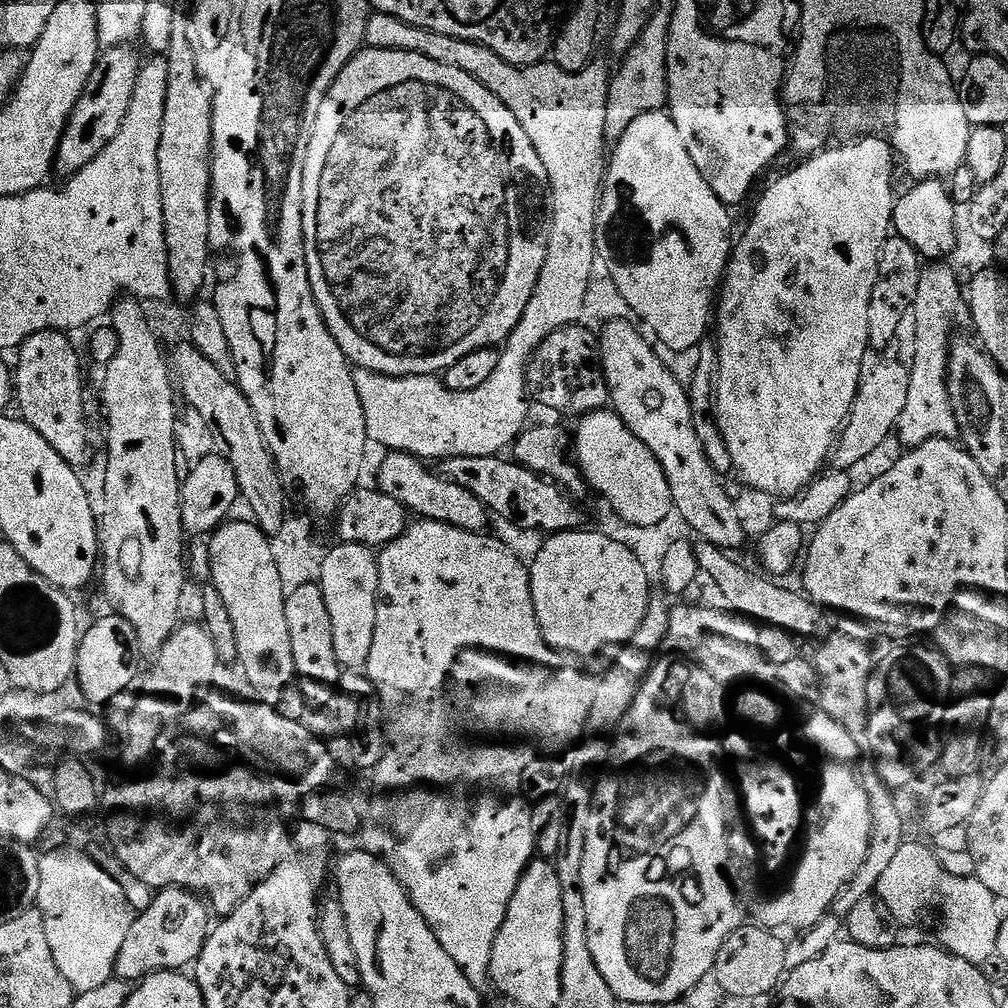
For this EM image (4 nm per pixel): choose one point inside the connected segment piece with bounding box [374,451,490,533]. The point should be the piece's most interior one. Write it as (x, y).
(405, 478)

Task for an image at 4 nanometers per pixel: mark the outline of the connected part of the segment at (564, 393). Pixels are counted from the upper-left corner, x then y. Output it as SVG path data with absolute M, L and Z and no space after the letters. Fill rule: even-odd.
M583 323L568 324L565 328L554 330L534 350L528 359L528 390L533 401L544 408L553 408L556 412L569 412L572 416L583 418L590 412L607 409L610 404L608 383L604 373L604 363L600 360L600 342L595 331L584 328Z

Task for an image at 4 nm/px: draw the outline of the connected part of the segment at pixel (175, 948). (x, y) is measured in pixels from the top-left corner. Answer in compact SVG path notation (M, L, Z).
M187 888L159 889L150 908L133 919L130 934L126 934L122 950L118 950L115 979L139 982L150 972L184 970L187 964L195 965L214 927L211 915L209 901L203 895Z

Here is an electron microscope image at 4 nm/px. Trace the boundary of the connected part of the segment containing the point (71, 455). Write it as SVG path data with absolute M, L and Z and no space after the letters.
M39 332L20 345L20 361L14 364L14 396L18 404L20 400L20 408L24 411L21 413L28 425L38 430L65 462L80 470L83 464L91 462L92 448L88 445L88 420L84 417L84 376L80 373L76 348L68 339L62 332Z

